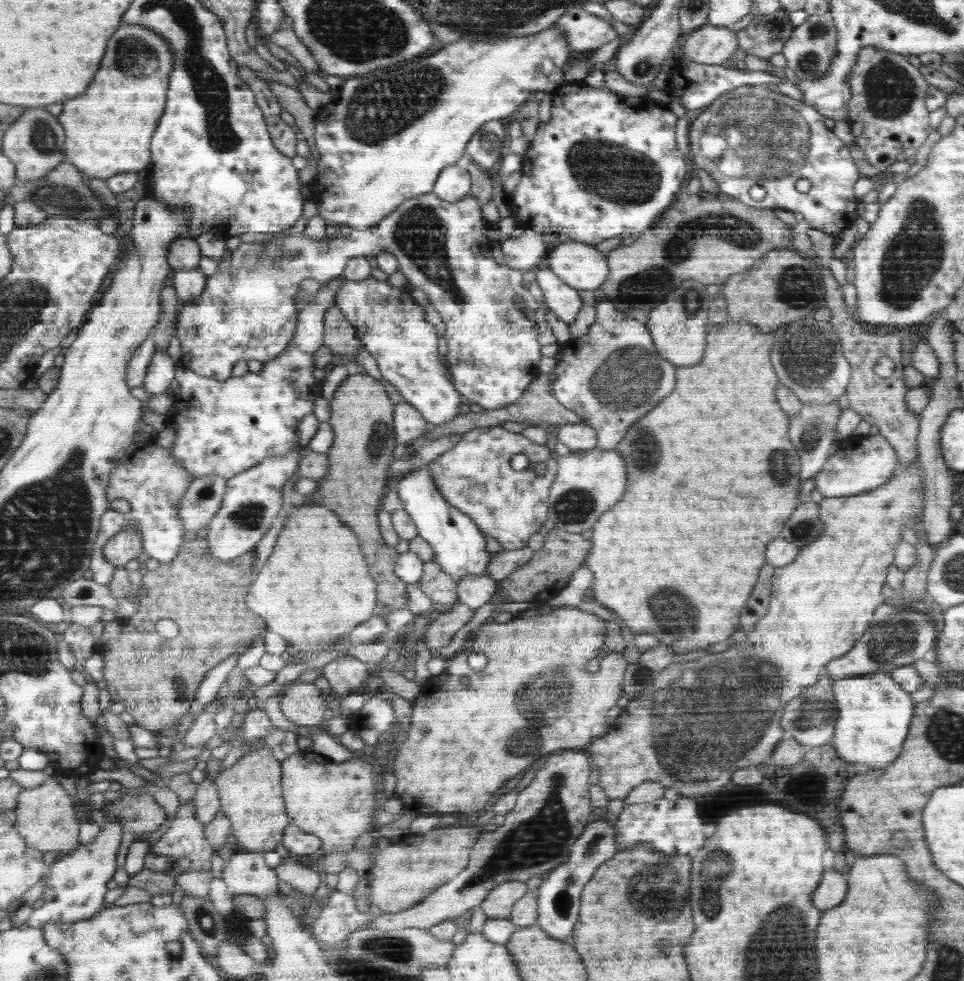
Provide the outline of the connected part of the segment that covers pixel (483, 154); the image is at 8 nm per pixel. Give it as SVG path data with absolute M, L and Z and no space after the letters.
M493 120L484 123L467 144L465 157L487 172L502 157L502 148L507 146L509 140L505 122Z

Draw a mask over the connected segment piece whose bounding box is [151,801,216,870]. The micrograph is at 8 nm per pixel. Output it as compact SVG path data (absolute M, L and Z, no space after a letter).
M194 801L182 804L171 828L151 847L151 852L174 860L186 857L193 862L193 868L211 869L216 850L206 833L207 825L196 818Z

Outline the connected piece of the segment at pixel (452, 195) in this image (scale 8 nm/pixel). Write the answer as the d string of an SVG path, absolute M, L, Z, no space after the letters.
M454 163L444 169L436 179L434 186L435 196L448 204L456 204L464 200L471 190L471 173L467 171L463 163Z

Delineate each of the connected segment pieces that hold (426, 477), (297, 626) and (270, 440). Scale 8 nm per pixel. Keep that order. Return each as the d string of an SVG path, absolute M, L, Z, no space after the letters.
M427 466L410 471L395 483L396 492L402 502L402 508L410 515L421 536L434 550L434 560L454 578L454 582L468 575L484 575L490 566L490 556L486 552L486 538L482 536L479 525L467 513L460 512L439 491L432 480Z
M310 502L310 504L300 505L300 508L295 508L294 510L304 512L304 510L308 510L308 508L310 508L310 512L312 512L312 514L308 514L308 516L287 516L288 520L286 520L284 528L280 530L280 536L278 536L278 540L276 540L276 546L272 548L270 558L266 560L266 564L264 564L260 570L260 574L256 577L256 582L252 583L252 592L248 593L248 604L252 604L252 612L256 612L256 614L263 617L265 621L268 620L268 624L266 624L268 630L280 634L288 646L293 646L298 649L299 652L304 651L319 654L321 651L332 648L336 642L339 642L340 638L350 634L359 624L366 623L368 618L372 616L374 608L376 608L378 598L376 598L376 581L369 573L369 568L362 554L359 540L357 536L354 536L352 529L345 525L343 521L339 519L339 516L335 512L332 512L332 509L329 509L325 504L320 506L314 504L314 502Z
M341 274L334 279L327 280L326 285L322 286L316 295L309 298L308 304L300 310L298 332L291 346L280 356L263 363L259 372L248 371L244 376L221 381L202 376L192 369L178 364L177 381L181 389L181 396L177 399L177 413L172 413L168 426L175 428L175 432L177 432L173 448L179 464L193 472L198 479L217 475L230 480L271 456L284 456L291 450L300 447L296 428L304 416L313 413L314 402L322 390L322 382L318 382L313 372L316 367L315 352L322 346L323 337L326 335L324 316L326 316L326 310L335 304L337 297L334 295L343 286L344 281Z

